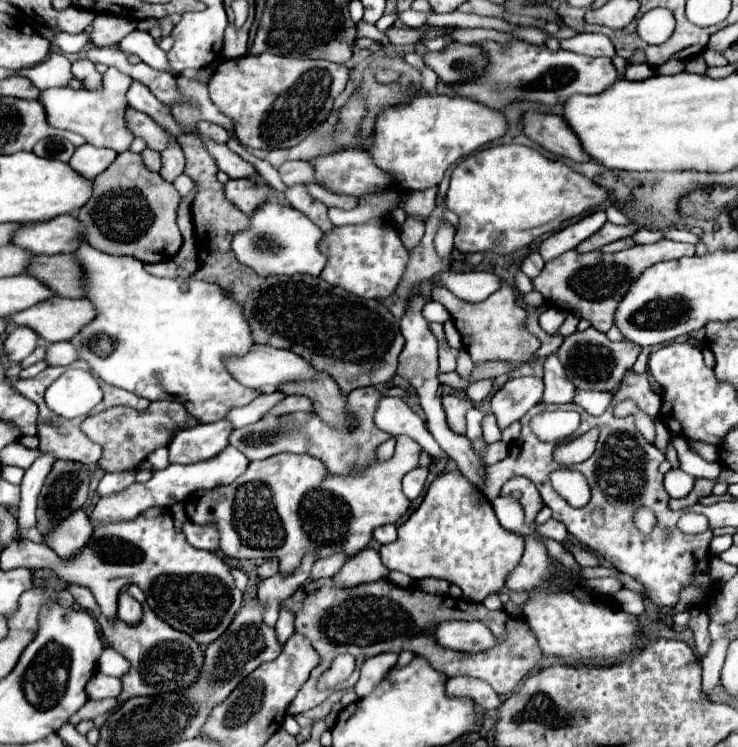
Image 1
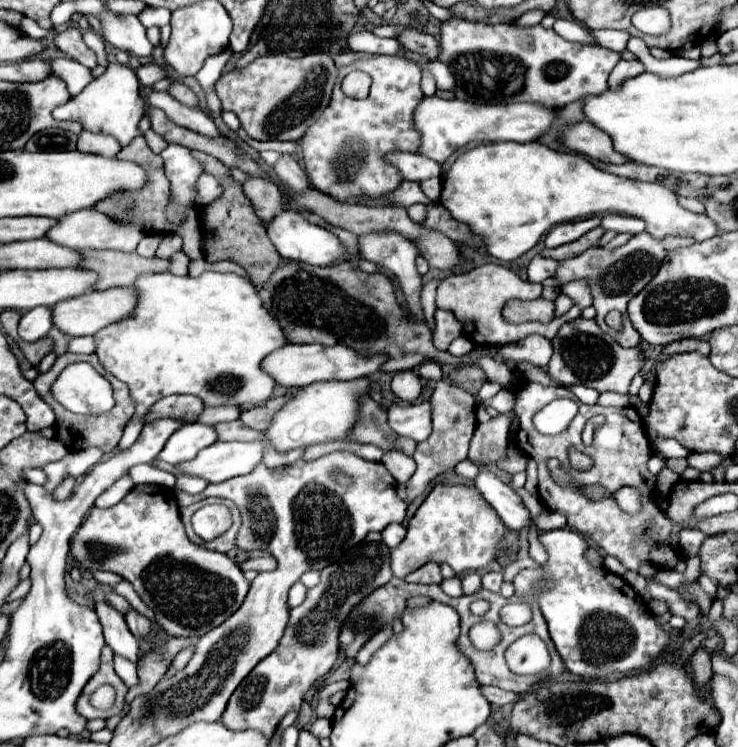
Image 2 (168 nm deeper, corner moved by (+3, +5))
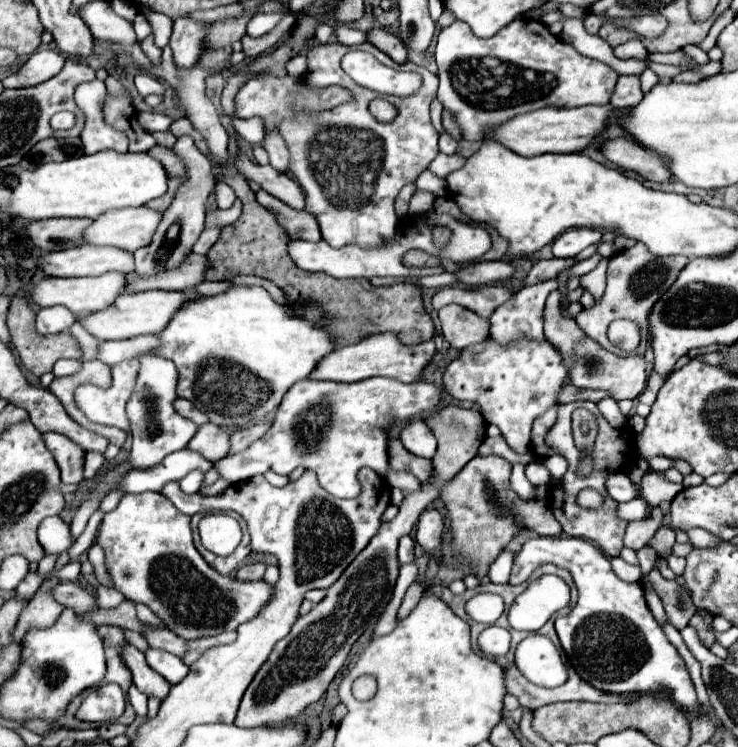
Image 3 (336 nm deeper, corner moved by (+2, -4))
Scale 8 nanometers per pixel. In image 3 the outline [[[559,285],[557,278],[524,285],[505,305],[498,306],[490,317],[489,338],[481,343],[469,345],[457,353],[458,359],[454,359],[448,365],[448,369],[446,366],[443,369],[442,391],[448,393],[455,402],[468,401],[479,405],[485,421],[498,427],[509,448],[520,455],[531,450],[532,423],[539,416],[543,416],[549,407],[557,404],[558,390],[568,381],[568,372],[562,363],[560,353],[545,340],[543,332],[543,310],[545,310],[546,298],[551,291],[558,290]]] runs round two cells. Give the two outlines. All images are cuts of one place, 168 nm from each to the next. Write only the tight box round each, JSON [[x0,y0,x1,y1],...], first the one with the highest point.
[[489,278,560,346],[442,338,568,455]]

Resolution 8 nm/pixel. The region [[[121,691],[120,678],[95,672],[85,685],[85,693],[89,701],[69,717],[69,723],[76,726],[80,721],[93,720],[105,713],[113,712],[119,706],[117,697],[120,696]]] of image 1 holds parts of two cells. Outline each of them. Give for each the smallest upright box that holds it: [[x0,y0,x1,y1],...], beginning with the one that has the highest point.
[[85,672,122,700],[69,698,119,726]]

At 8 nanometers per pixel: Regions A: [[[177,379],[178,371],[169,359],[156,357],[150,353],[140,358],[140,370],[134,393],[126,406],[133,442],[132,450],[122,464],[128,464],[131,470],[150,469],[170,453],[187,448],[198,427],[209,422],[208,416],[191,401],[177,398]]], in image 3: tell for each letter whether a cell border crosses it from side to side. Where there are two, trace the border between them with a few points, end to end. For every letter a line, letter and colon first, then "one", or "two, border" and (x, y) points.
A: two, border (177, 398), (173, 401), (172, 406), (198, 426)

